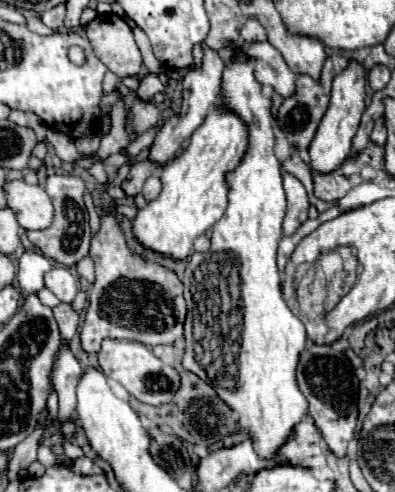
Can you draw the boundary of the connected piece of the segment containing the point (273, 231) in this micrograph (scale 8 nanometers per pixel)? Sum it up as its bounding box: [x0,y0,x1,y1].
[184,52,308,458]

